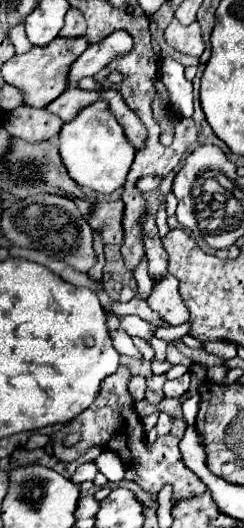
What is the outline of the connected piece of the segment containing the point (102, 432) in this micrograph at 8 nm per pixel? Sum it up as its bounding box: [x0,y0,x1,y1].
[50,365,206,507]

